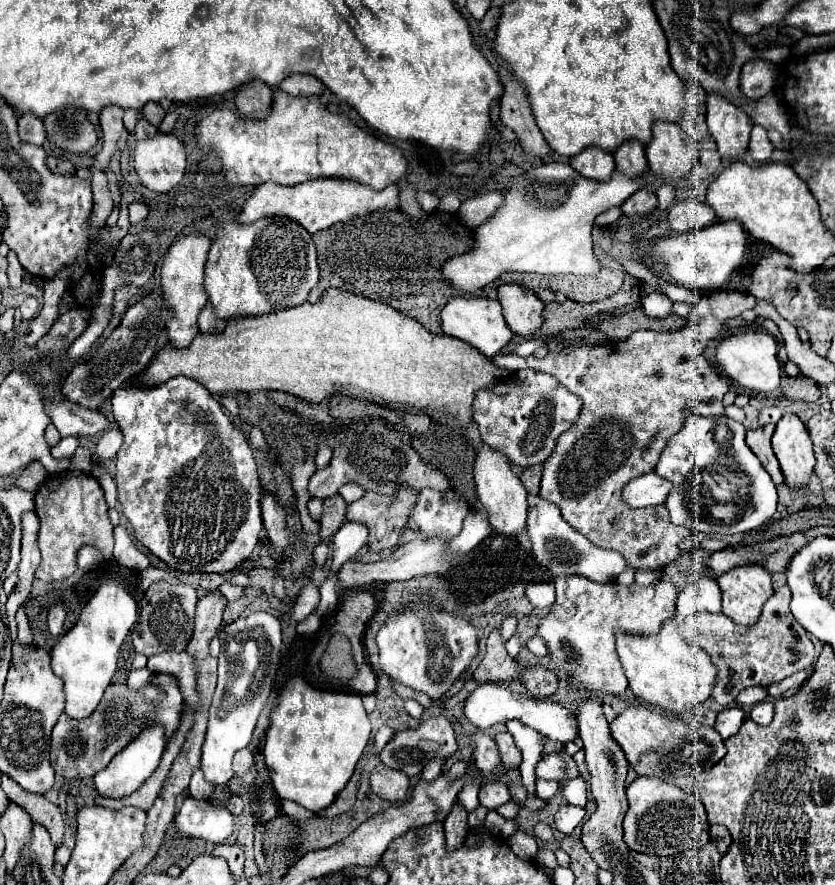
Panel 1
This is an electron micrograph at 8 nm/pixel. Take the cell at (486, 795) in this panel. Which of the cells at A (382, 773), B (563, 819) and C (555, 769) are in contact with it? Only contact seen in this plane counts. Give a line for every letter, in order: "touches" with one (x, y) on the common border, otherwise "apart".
A: apart
B: apart
C: apart

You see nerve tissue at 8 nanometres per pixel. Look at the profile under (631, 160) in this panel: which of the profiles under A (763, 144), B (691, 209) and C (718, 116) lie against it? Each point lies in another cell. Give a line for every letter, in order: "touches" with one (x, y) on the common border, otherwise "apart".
A: apart
B: apart
C: apart

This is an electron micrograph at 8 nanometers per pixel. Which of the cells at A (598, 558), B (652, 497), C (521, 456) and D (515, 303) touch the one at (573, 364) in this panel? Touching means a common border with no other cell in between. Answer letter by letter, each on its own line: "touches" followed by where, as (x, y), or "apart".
A: touches (581, 532)
B: touches (633, 506)
C: touches (566, 388)
D: apart

